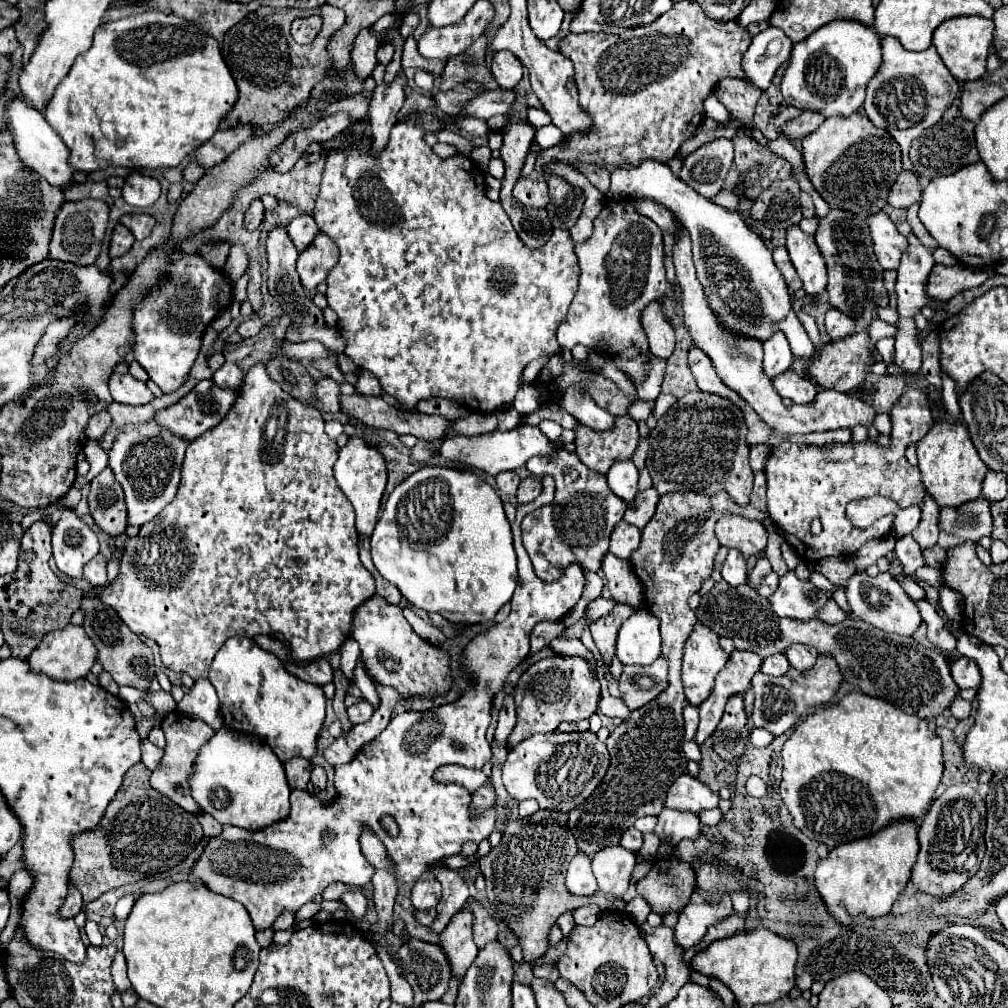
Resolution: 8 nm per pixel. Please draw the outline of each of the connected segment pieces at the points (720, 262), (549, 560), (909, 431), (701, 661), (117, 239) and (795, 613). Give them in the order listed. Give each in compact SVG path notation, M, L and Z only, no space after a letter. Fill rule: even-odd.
M644 159L640 165L624 163L612 171L612 185L606 197L624 199L630 195L654 199L670 209L688 229L698 279L704 289L708 289L706 295L710 297L712 309L718 313L718 319L726 323L726 327L762 341L780 329L786 333L794 355L810 357L814 353L814 345L790 305L786 281L772 261L772 251L766 247L762 237L758 237L744 223L740 213L720 207L712 199L694 193L692 187L682 183L682 179L678 179L668 165L658 163L656 159Z
M560 449L554 459L534 457L526 463L532 475L552 475L556 481L558 501L576 501L576 505L548 505L532 511L522 521L524 547L532 559L534 573L542 581L558 581L570 563L582 565L584 571L598 571L608 551L608 539L626 511L626 501L618 499L606 483L604 475L590 471L576 455Z
M908 389L892 407L892 445L882 447L876 442L826 443L826 445L794 445L788 439L772 447L764 473L770 517L784 531L786 541L796 547L796 553L810 561L824 557L852 555L864 543L884 537L892 531L894 515L880 517L868 529L856 529L846 517L846 505L854 499L882 495L898 503L900 509L918 505L926 495L918 467L912 467L904 451L908 445L922 439L932 425L930 407L922 389ZM812 519L822 519L824 531L812 535Z
M700 623L694 625L684 649L682 683L688 703L700 705L714 689L716 675L724 669L728 655L718 645L718 635Z
M118 223L114 227L114 233L112 233L112 241L110 241L110 257L120 257L124 255L126 251L130 251L130 247L134 245L134 235L130 235L130 231L126 231L126 227L122 227L122 223Z
M788 571L780 577L780 585L768 601L778 617L808 621L818 617L820 609L830 601L830 595L826 595L826 591L818 591L818 587L808 579L798 579L794 571Z

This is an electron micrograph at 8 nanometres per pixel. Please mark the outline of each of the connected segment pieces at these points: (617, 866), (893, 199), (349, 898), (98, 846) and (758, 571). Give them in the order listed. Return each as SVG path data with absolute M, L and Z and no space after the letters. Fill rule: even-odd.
M622 845L606 847L592 857L592 871L598 881L598 889L616 897L622 897L630 885L630 875L636 863L636 855Z
M902 171L888 195L888 203L894 207L910 207L912 203L918 203L922 195L922 187L920 187L920 179L914 171Z
M344 893L342 897L342 903L352 911L352 915L356 917L356 919L362 919L364 915L366 915L366 911L368 911L368 899L362 895L362 893Z
M136 763L124 775L122 787L110 801L102 823L98 823L94 831L72 835L70 845L74 851L74 863L70 869L70 881L82 893L84 903L126 883L166 879L168 871L186 859L200 841L202 827L196 821L196 815L182 811L182 807L150 787L150 773L152 771L148 771L144 763Z
M765 556L759 559L756 563L756 567L754 567L754 571L752 571L752 587L758 589L760 583L762 583L762 577L771 570L771 565Z

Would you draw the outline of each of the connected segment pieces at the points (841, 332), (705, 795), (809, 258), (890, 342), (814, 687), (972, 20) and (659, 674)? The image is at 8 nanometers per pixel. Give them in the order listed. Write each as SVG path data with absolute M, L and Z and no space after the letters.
M830 307L826 313L826 331L832 341L838 341L842 337L848 337L850 333L856 333L856 323L854 319L846 319L842 311L834 311L834 307Z
M690 773L680 775L678 781L670 787L666 795L666 807L680 809L680 811L702 811L702 809L714 809L718 807L720 795L712 791L706 783L698 781Z
M792 225L786 231L786 249L790 253L790 261L804 283L804 291L808 295L820 295L826 289L826 265L814 243L814 237L804 233L798 225Z
M890 337L890 339L880 339L880 341L876 343L876 349L878 349L878 353L882 355L882 359L884 359L886 363L892 363L892 361L894 361L894 337Z
M818 657L816 665L810 671L790 669L786 675L780 675L780 677L770 677L758 671L758 675L754 675L750 683L750 689L754 691L752 723L756 727L768 729L772 735L782 735L788 729L792 729L802 717L806 717L814 705L828 703L834 697L834 691L838 689L840 681L842 681L842 675L832 657Z
M978 15L956 17L956 19L944 21L938 27L938 31L934 31L932 45L940 53L944 65L950 69L950 73L958 81L966 83L966 81L980 79L986 73L986 59L988 59L990 47L992 47L992 31L994 31L994 21L992 19L984 19L984 17L978 17Z
M660 657L652 665L624 665L622 675L618 679L618 689L622 693L622 701L628 709L638 709L658 697L668 683L668 667Z

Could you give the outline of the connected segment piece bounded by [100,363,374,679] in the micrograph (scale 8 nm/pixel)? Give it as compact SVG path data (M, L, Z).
M264 363L252 365L244 377L236 403L232 405L228 415L218 423L218 427L212 427L210 431L206 431L206 435L200 435L198 439L190 441L182 463L182 477L174 501L166 505L162 513L150 523L154 527L154 533L138 533L126 543L120 561L120 573L114 583L102 589L100 599L106 605L112 605L122 617L122 621L134 633L144 633L146 637L154 639L160 645L160 657L168 669L176 673L184 671L194 679L208 675L214 655L224 645L224 641L234 635L254 637L258 633L262 635L282 633L296 661L314 661L336 651L350 633L352 615L356 607L374 595L374 577L360 563L358 557L358 533L354 527L354 509L346 499L346 495L340 493L340 487L336 485L336 479L332 475L332 465L336 463L336 457L338 457L338 445L324 433L322 413L318 409L304 407L288 393L284 393L282 387L270 379Z

